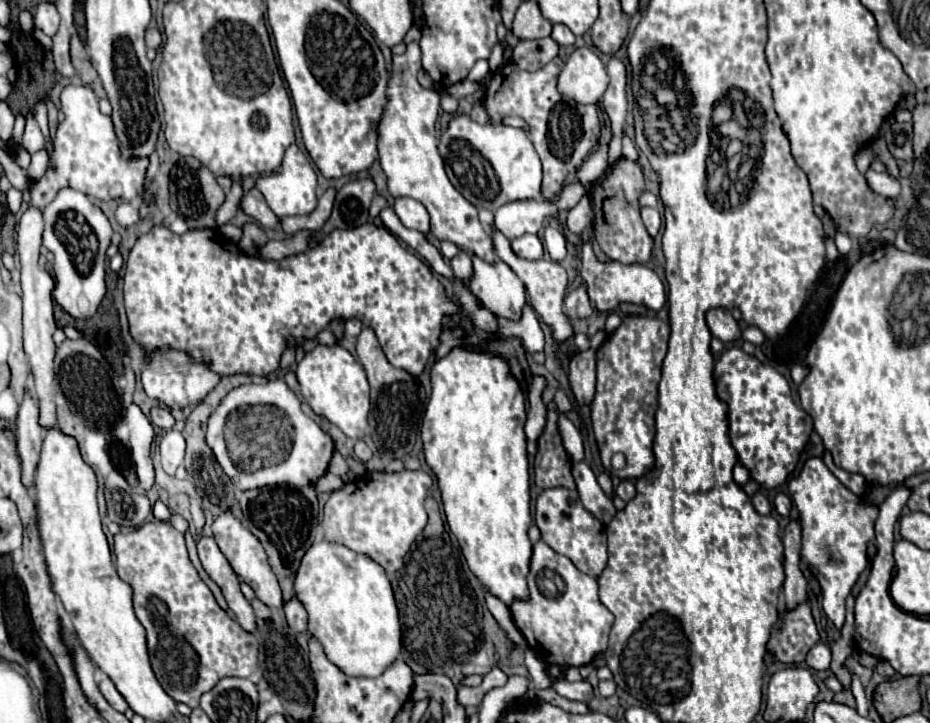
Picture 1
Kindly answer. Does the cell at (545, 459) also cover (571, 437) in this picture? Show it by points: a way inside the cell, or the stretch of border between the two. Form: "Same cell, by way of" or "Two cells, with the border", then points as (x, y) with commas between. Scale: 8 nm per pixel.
Two cells, with the border (557, 411), (559, 433), (562, 437), (564, 448), (566, 449), (566, 452), (570, 455), (571, 461), (573, 463)

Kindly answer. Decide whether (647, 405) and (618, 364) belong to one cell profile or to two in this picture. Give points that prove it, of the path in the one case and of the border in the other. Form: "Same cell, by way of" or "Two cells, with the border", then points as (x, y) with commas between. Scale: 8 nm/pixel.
Same cell, by way of (637, 386)

